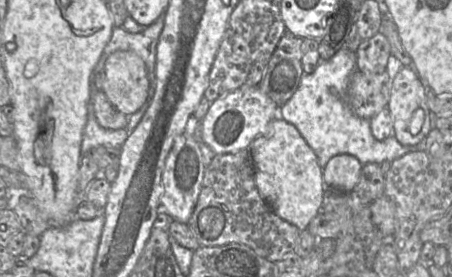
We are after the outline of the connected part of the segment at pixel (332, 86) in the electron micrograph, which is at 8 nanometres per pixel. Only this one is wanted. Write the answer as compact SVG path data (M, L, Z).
M347 47L342 48L328 61L322 61L316 70L311 74L303 74L300 85L290 100L280 108L282 119L294 125L308 145L315 152L318 163L322 169L327 165L328 161L335 155L349 154L356 157L360 163L377 163L384 161L392 162L393 160L417 150L424 150L423 143L421 145L404 146L400 144L392 135L384 140L377 140L372 135L369 120L360 118L351 109L348 102L348 86L351 76L358 71L357 55Z

